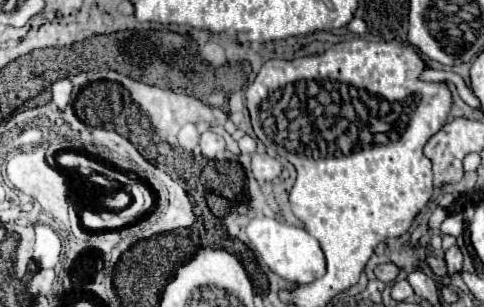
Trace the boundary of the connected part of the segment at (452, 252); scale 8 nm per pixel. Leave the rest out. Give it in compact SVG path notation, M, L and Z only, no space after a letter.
M456 245L446 251L446 261L448 261L448 273L450 275L462 273L462 253L460 253L460 249Z

